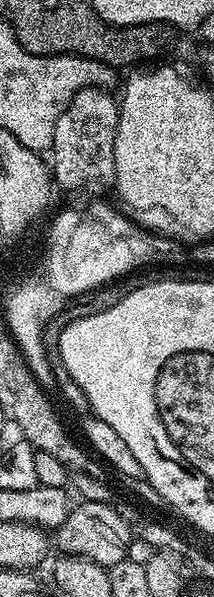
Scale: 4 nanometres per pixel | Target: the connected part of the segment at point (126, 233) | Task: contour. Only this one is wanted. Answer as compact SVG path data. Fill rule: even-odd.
M96 199L81 211L60 211L48 231L46 251L52 255L52 283L63 297L79 297L149 267L187 264L188 251L180 239L155 235L139 227L115 202Z

